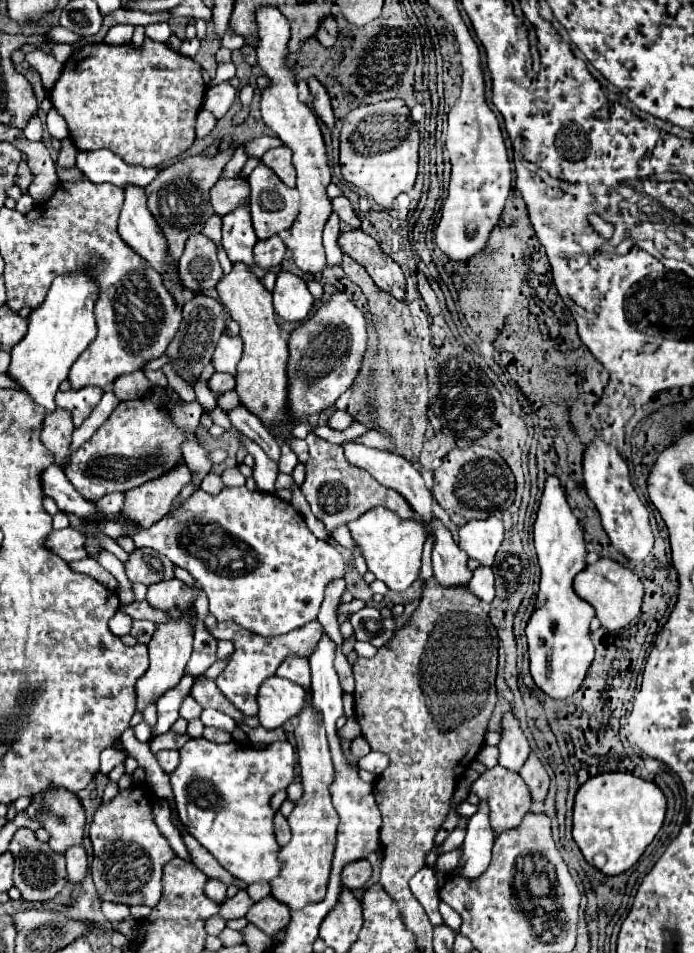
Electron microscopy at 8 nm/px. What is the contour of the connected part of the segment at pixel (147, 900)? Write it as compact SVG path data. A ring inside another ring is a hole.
M132 785L108 803L102 803L90 825L94 845L92 879L102 901L156 907L162 893L162 867L176 857L168 839L160 833L152 815L154 795L146 785Z

